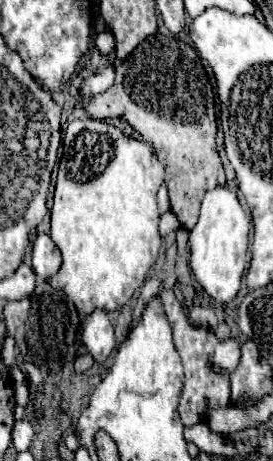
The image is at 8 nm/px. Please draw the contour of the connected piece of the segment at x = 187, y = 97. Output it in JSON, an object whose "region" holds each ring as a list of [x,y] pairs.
{"region":[[[153,34],[145,38],[133,52],[133,56],[125,58],[117,64],[117,76],[109,90],[103,94],[95,94],[85,104],[89,118],[123,118],[127,124],[131,124],[137,132],[141,132],[143,140],[153,144],[155,154],[159,162],[165,166],[165,184],[169,188],[169,200],[171,210],[179,218],[181,226],[185,230],[191,230],[197,224],[199,218],[199,204],[207,190],[213,190],[217,186],[225,186],[225,172],[221,166],[221,158],[215,150],[215,138],[217,138],[217,112],[215,112],[215,96],[211,82],[207,78],[207,72],[203,68],[203,62],[195,48],[189,44],[167,38],[163,34]]]}

